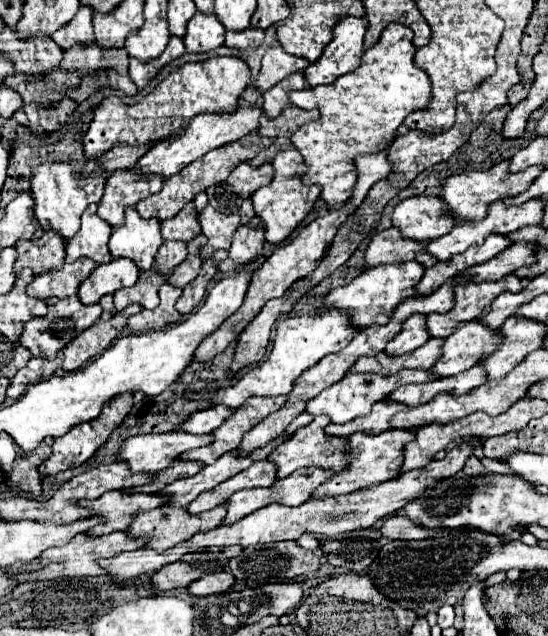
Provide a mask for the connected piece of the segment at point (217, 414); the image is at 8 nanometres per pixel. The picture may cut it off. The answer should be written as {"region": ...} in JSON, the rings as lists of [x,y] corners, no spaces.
{"region":[[[217,405],[217,407],[205,409],[205,411],[197,411],[189,419],[185,419],[183,423],[175,425],[173,431],[183,431],[183,433],[193,433],[193,435],[205,435],[205,433],[211,433],[213,429],[217,429],[231,413],[233,413],[233,409],[229,409],[225,405]]]}

